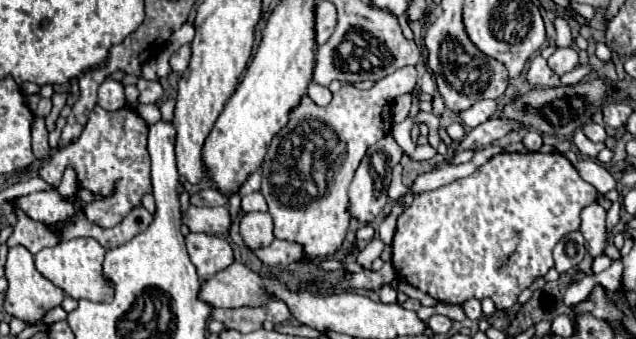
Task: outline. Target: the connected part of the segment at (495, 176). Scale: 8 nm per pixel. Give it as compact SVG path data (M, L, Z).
M553 151L553 153L499 153L495 157L491 157L485 165L481 165L475 173L471 173L469 177L465 179L457 179L449 185L443 185L443 187L437 187L433 191L425 191L425 193L419 193L415 197L415 201L411 203L411 207L397 219L397 231L395 231L395 237L393 237L393 267L397 271L397 279L417 287L419 291L431 295L433 299L437 301L445 301L445 303L453 303L453 305L461 305L463 301L467 299L493 299L495 307L501 309L501 311L507 311L511 309L513 305L517 305L517 295L527 289L537 277L545 277L545 273L553 267L553 247L555 243L571 233L571 231L577 231L579 225L581 225L581 209L591 205L593 201L597 201L597 189L583 181L581 175L577 173L577 169L571 165L571 161Z

